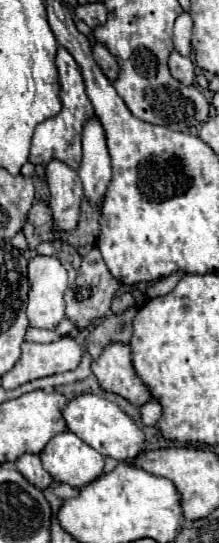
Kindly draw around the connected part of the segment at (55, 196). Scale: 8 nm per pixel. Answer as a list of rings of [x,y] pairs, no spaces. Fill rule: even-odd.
[[[52,159],[46,165],[46,181],[50,187],[50,205],[56,225],[60,225],[60,229],[74,229],[84,195],[78,171],[64,161]]]

